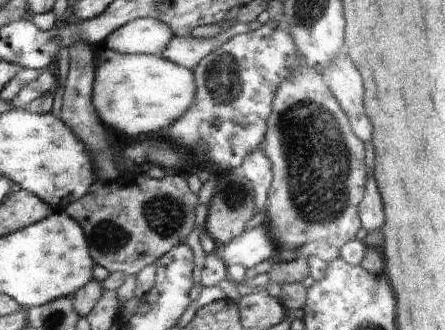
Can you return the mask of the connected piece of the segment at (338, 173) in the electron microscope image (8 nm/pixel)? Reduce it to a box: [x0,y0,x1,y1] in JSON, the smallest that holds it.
[261,51,366,261]

